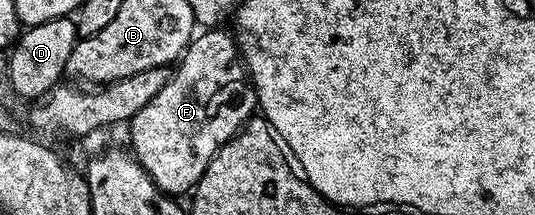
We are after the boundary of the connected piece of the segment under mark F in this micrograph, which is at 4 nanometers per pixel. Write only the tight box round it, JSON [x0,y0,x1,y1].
[130,29,257,196]

